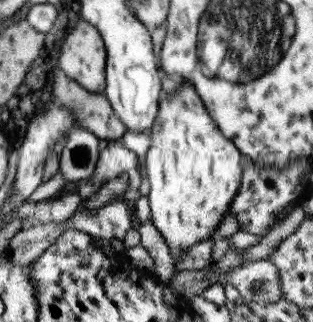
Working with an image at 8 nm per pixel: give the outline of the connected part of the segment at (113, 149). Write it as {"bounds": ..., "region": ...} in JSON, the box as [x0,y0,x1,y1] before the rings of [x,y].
{"bounds":[86,137,140,196],"region":[[[120,137],[108,139],[108,144],[99,151],[94,173],[86,182],[98,187],[103,181],[124,174],[128,180],[127,194],[137,196],[138,187],[140,187],[138,165],[140,164],[138,164],[136,154],[120,146]]]}

